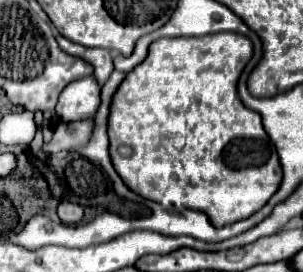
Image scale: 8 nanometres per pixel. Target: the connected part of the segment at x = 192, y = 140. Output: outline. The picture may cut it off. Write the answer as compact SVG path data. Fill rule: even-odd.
M219 32L219 34L207 34L207 36L193 36L193 38L159 38L151 44L147 60L143 60L143 64L139 64L139 68L133 68L131 72L127 72L127 78L123 80L123 84L119 86L115 98L113 98L113 106L111 106L111 116L109 116L109 140L111 140L111 160L115 164L115 170L119 172L119 176L123 178L123 182L137 192L143 198L155 200L159 204L175 204L181 208L193 208L193 210L201 210L209 216L213 226L227 226L233 222L239 222L241 218L249 218L251 214L255 214L257 210L261 210L267 200L279 190L281 184L281 164L279 164L279 156L277 150L271 142L271 138L267 136L263 124L261 124L261 116L253 110L249 110L239 94L237 94L237 82L239 82L239 74L243 72L243 68L249 64L249 60L253 58L253 42L237 32Z

